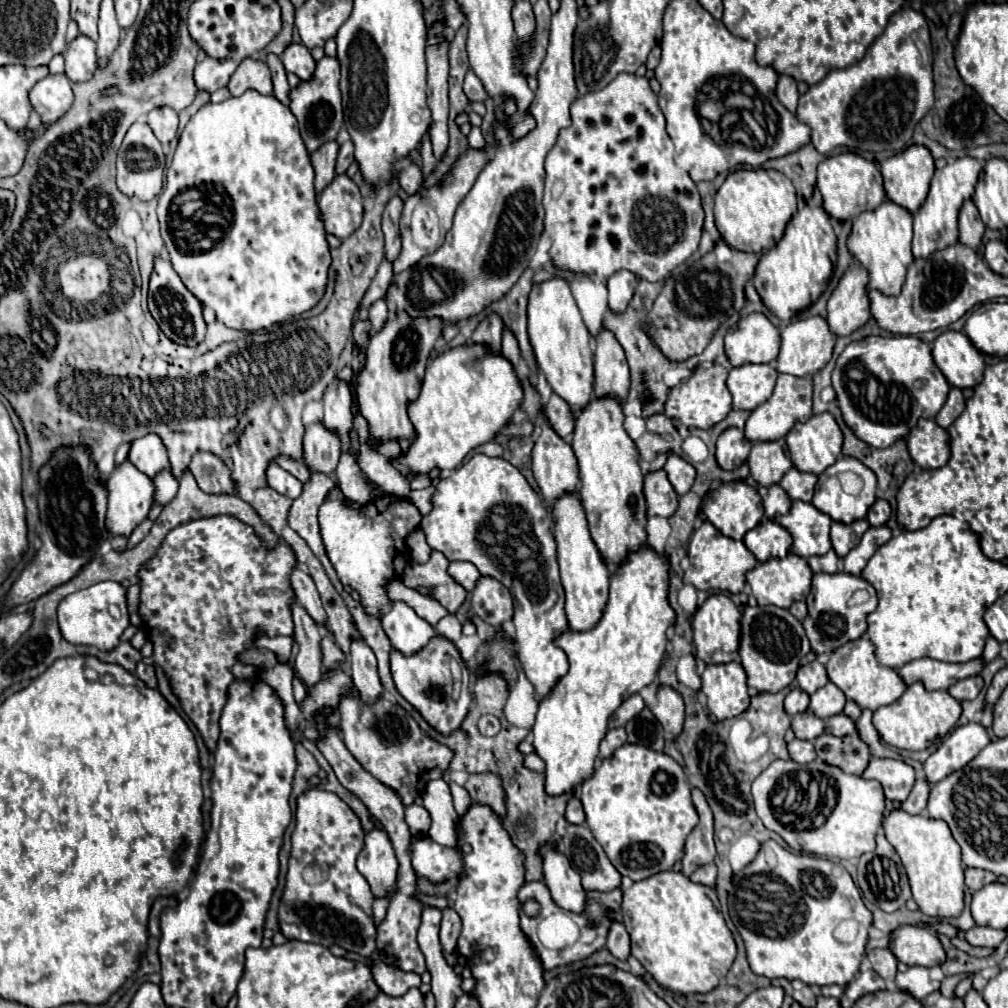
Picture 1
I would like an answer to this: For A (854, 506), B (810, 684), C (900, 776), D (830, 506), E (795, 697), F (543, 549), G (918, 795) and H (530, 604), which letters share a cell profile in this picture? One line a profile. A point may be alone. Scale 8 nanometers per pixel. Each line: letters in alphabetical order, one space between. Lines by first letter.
A D
B
C
E
F H
G

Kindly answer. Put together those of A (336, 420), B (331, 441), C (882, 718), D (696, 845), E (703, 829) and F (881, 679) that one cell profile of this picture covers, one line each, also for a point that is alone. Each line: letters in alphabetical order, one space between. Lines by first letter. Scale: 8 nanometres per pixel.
A
B
C
D E
F

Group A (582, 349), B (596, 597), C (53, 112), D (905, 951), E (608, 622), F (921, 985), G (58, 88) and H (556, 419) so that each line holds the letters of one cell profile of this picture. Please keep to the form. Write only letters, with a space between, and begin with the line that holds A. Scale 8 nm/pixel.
A
B
C G
D
E
F
H

